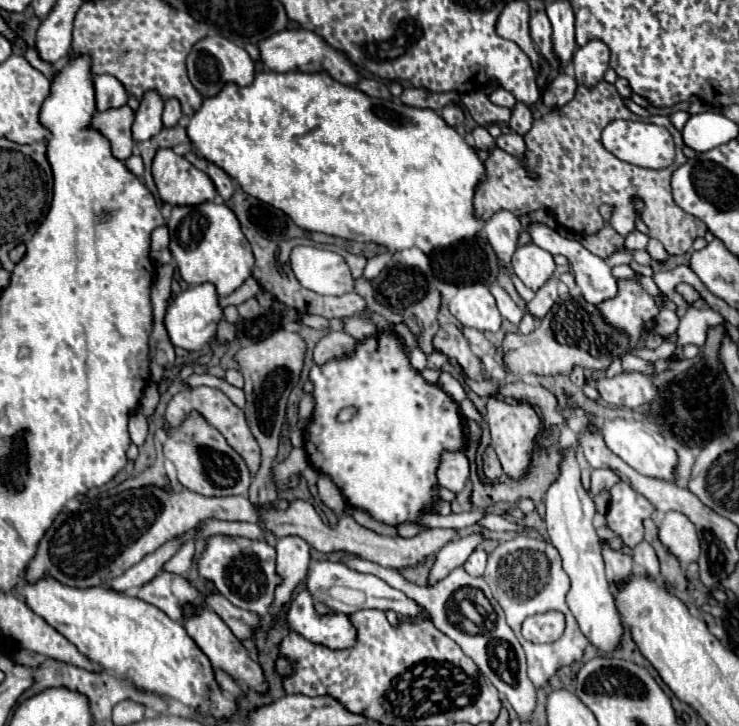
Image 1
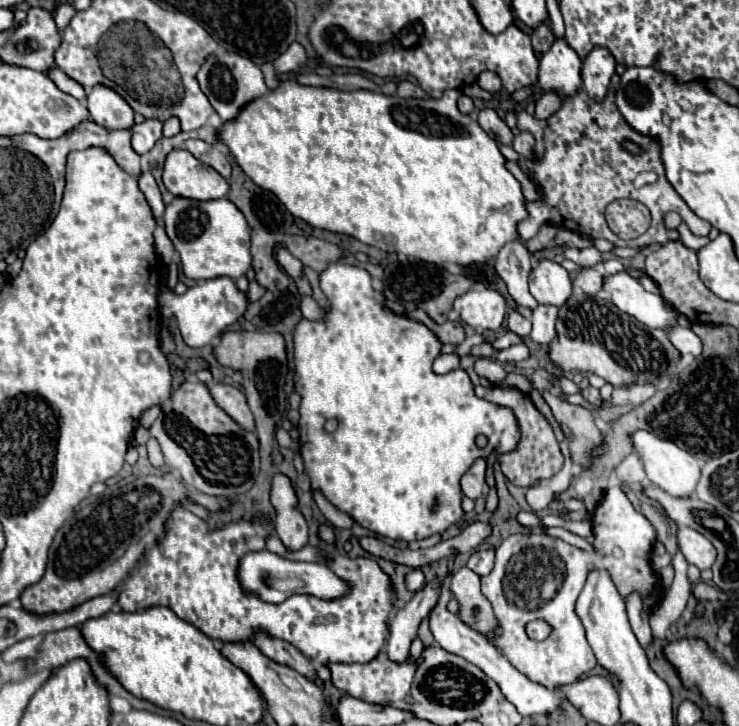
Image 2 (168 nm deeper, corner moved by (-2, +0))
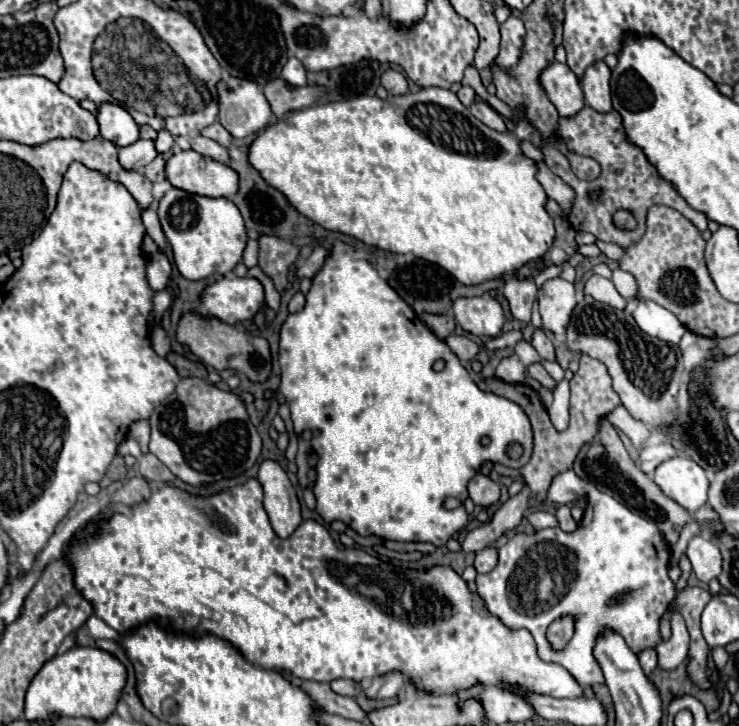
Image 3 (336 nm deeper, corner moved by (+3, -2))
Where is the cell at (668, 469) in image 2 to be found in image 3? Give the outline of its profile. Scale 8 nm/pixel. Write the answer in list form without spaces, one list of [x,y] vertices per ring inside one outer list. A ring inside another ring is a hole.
[[[670,458],[656,468],[654,482],[662,492],[684,506],[690,512],[696,512],[708,502],[708,478],[706,472],[688,458]]]

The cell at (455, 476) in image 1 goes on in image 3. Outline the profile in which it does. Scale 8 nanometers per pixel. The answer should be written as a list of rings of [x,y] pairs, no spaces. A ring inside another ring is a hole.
[[[476,474],[470,480],[468,492],[470,492],[470,498],[474,500],[474,504],[484,506],[484,508],[490,504],[496,504],[500,500],[500,486],[484,474]]]

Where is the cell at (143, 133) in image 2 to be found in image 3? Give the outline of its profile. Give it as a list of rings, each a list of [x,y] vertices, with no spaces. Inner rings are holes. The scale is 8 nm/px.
[[[138,140],[138,142],[118,150],[118,160],[120,160],[122,168],[136,170],[136,172],[142,172],[146,168],[146,164],[150,164],[156,156],[158,156],[158,152],[156,152],[152,140]]]

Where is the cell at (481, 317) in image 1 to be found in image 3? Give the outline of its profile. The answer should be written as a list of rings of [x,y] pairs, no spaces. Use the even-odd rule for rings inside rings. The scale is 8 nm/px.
[[[490,294],[454,300],[456,322],[474,336],[496,338],[504,326],[504,312]]]

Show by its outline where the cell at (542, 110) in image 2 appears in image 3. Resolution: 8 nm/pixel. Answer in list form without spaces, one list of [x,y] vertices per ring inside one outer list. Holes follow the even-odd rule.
[[[422,88],[416,94],[408,92],[402,96],[390,96],[386,100],[382,100],[378,96],[358,96],[352,100],[340,100],[340,102],[330,102],[324,106],[310,106],[310,108],[304,108],[300,112],[290,112],[288,118],[278,120],[276,124],[270,124],[252,142],[250,164],[262,174],[262,178],[270,186],[278,188],[300,214],[318,222],[326,230],[350,234],[350,236],[354,236],[354,238],[358,238],[370,246],[376,246],[376,248],[382,248],[388,252],[396,252],[396,254],[412,252],[416,258],[422,258],[422,260],[428,260],[432,264],[442,266],[462,284],[474,286],[474,284],[482,284],[486,280],[512,276],[524,264],[542,258],[554,242],[554,236],[556,236],[554,222],[546,212],[548,196],[546,196],[542,184],[536,180],[538,166],[534,160],[526,158],[520,150],[520,142],[530,138],[532,132],[534,132],[534,128],[530,124],[526,124],[526,120],[518,122],[516,128],[510,130],[510,134],[508,134],[508,130],[506,132],[494,132],[492,128],[488,128],[486,124],[482,124],[480,120],[470,116],[470,110],[458,100],[458,96],[452,90]]]

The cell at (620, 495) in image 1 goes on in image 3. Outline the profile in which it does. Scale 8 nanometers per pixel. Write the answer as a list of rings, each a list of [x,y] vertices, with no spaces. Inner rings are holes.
[[[594,486],[588,488],[584,518],[578,522],[574,532],[564,532],[558,526],[554,526],[538,530],[530,536],[514,534],[498,552],[500,552],[498,566],[488,574],[476,576],[478,594],[484,598],[486,608],[490,610],[490,614],[498,616],[512,630],[528,628],[538,644],[538,656],[546,662],[556,662],[564,666],[582,688],[604,684],[602,668],[594,658],[594,644],[604,630],[610,628],[618,632],[634,654],[640,654],[642,648],[656,648],[662,642],[660,618],[676,596],[676,584],[668,576],[670,546],[664,542],[664,536],[654,522],[648,522],[638,514],[630,512],[624,504],[600,492],[598,488]],[[626,590],[630,594],[624,598],[624,602],[610,608],[608,600]],[[564,614],[572,614],[576,618],[576,632],[564,650],[554,650],[546,640],[546,628],[550,626],[552,620]]]

